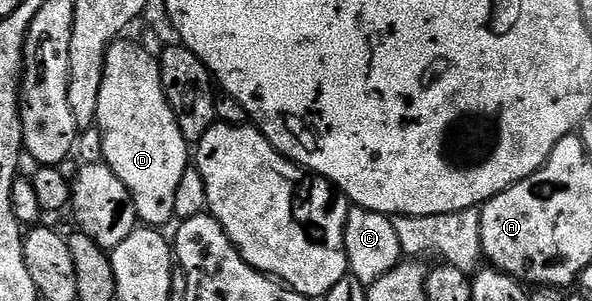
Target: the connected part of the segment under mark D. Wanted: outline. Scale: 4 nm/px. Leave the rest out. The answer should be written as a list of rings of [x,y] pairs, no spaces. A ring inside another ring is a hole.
[[[116,40],[107,49],[95,126],[101,132],[103,162],[119,177],[121,184],[129,188],[139,222],[147,228],[163,228],[167,221],[175,218],[173,203],[177,197],[177,187],[181,185],[181,176],[185,176],[189,168],[189,144],[185,136],[181,136],[181,128],[177,128],[169,100],[165,100],[156,55],[149,53],[138,41],[123,41]]]

